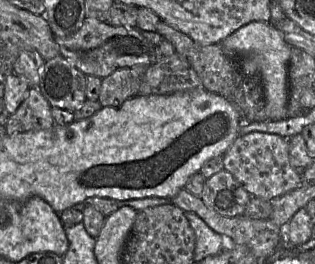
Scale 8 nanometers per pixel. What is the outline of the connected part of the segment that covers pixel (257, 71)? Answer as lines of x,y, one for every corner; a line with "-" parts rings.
250,22
221,42
222,47
232,55
242,58
240,69
246,75
257,77
266,98
268,117
281,119
287,116
288,64
292,47
284,40
283,32
271,22

